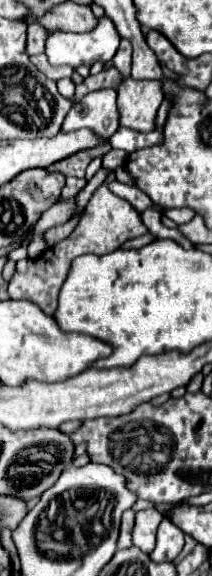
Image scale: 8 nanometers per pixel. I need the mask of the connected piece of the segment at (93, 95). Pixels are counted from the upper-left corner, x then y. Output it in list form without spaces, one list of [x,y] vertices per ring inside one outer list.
[[[95,90],[89,92],[81,102],[73,104],[61,132],[79,128],[91,128],[97,136],[113,136],[113,132],[117,132],[119,128],[117,90]]]

